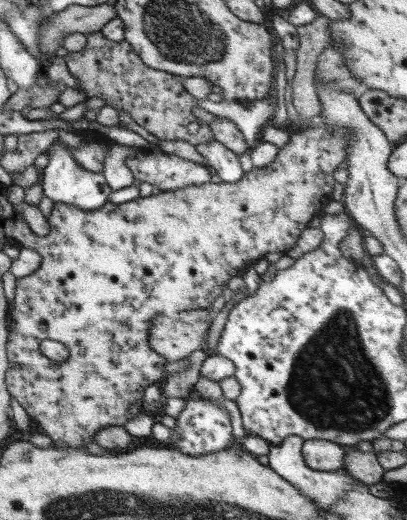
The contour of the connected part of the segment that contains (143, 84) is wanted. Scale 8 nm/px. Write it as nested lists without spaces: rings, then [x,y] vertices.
[[[101,31],[86,37],[86,45],[79,52],[68,52],[64,60],[89,99],[101,98],[108,106],[129,112],[139,126],[161,140],[185,140],[193,146],[214,140],[209,125],[191,112],[197,102],[185,92],[184,77],[147,66],[125,39],[113,42]]]

